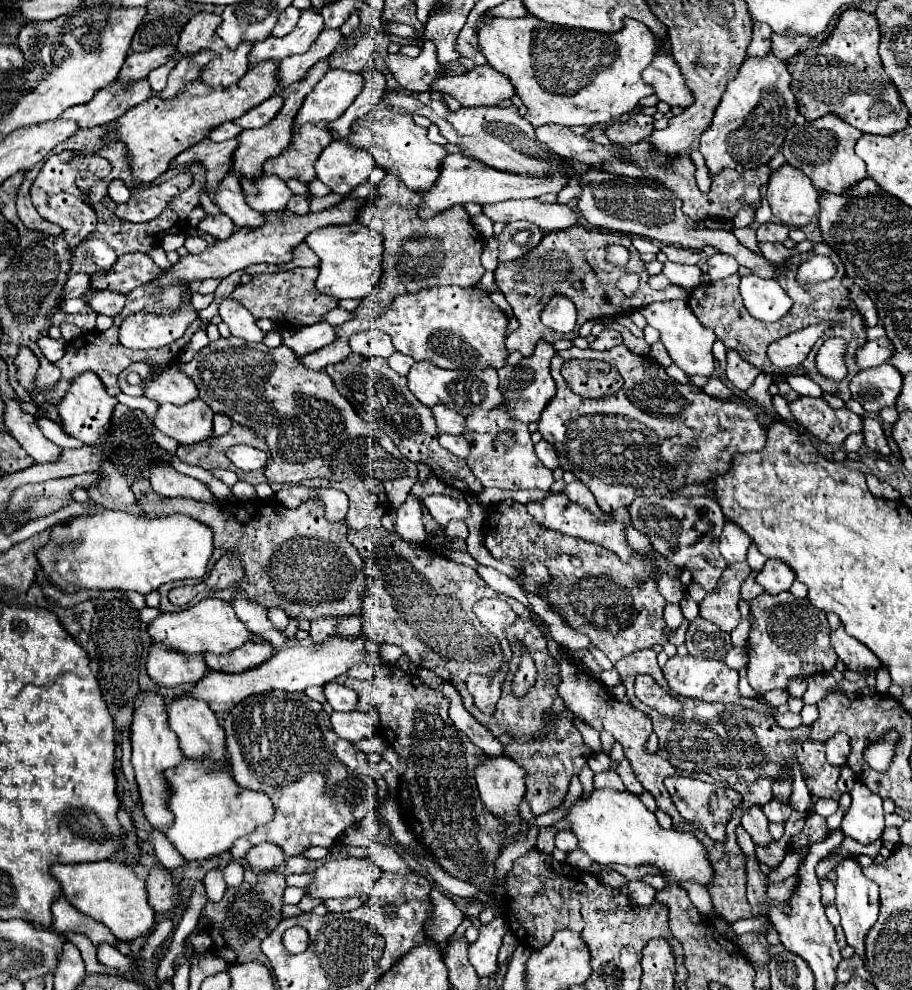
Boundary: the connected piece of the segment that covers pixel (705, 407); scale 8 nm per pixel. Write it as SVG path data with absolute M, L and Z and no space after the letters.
M620 345L620 371L622 371L622 377L624 377L624 385L618 393L614 395L608 395L608 397L602 397L602 399L582 399L580 395L574 395L574 391L570 391L570 387L566 387L564 383L564 377L560 373L564 361L568 359L566 351L560 351L554 355L552 359L552 377L556 381L556 395L554 399L550 399L550 403L544 407L542 415L540 415L540 421L538 421L538 431L542 433L544 441L548 441L554 451L558 451L558 459L560 459L560 467L564 471L570 471L574 473L590 491L592 495L596 497L598 505L602 511L616 511L618 507L628 507L636 497L640 495L670 495L674 491L678 491L680 487L684 485L690 485L690 483L708 483L710 477L714 473L724 473L728 467L730 467L730 461L736 453L750 453L750 451L762 451L764 445L766 445L766 427L760 425L758 417L758 409L756 407L750 407L746 399L718 399L718 397L710 397L706 395L700 387L692 385L692 383L678 383L676 379L672 379L668 373L666 373L666 367L662 367L660 363L656 363L654 359L650 361L648 355L636 355L632 353L630 349L626 349L624 345Z

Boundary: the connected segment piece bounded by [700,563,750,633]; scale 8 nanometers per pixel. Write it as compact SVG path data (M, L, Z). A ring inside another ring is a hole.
M746 563L728 565L718 581L718 587L712 593L708 593L700 603L700 615L716 623L722 631L730 633L740 623L740 587L748 575L750 567Z

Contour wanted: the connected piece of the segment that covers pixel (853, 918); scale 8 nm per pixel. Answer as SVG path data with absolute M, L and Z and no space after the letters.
M848 857L844 861L838 863L838 881L836 881L836 909L840 911L840 925L844 929L846 941L848 945L854 947L856 955L864 957L864 937L868 933L868 929L872 927L872 923L878 917L878 885L872 879L866 879L866 875L862 873L858 861L854 857Z

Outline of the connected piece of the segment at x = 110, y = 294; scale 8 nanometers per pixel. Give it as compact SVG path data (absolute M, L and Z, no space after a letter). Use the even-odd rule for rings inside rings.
M86 289L84 297L88 297L92 309L96 313L104 313L104 315L118 315L118 311L122 311L124 303L126 303L126 295L116 293L116 291L100 291L100 289Z

